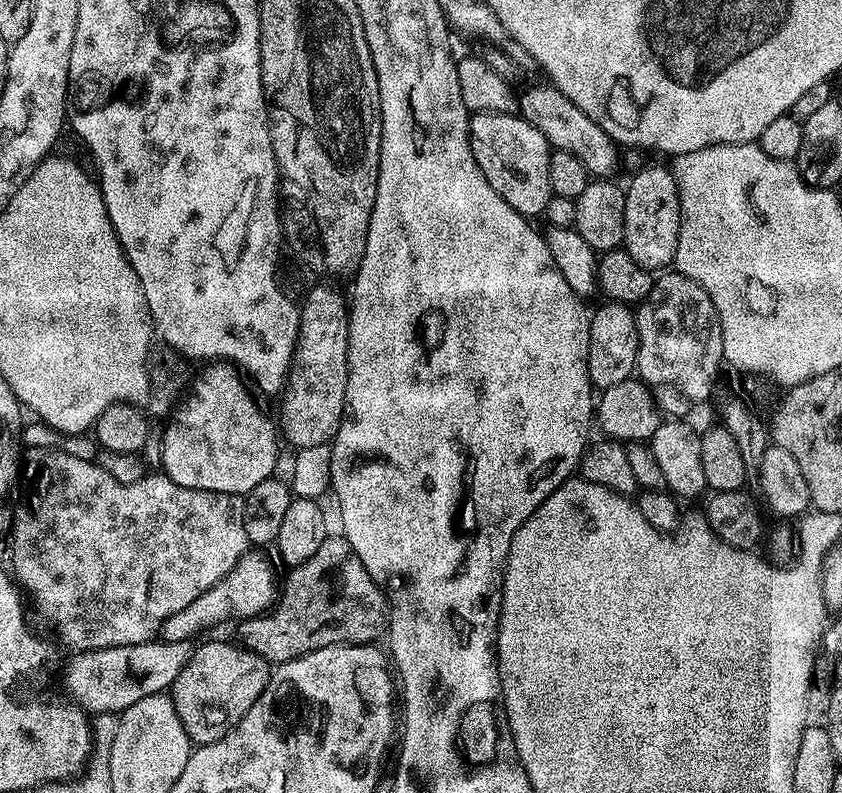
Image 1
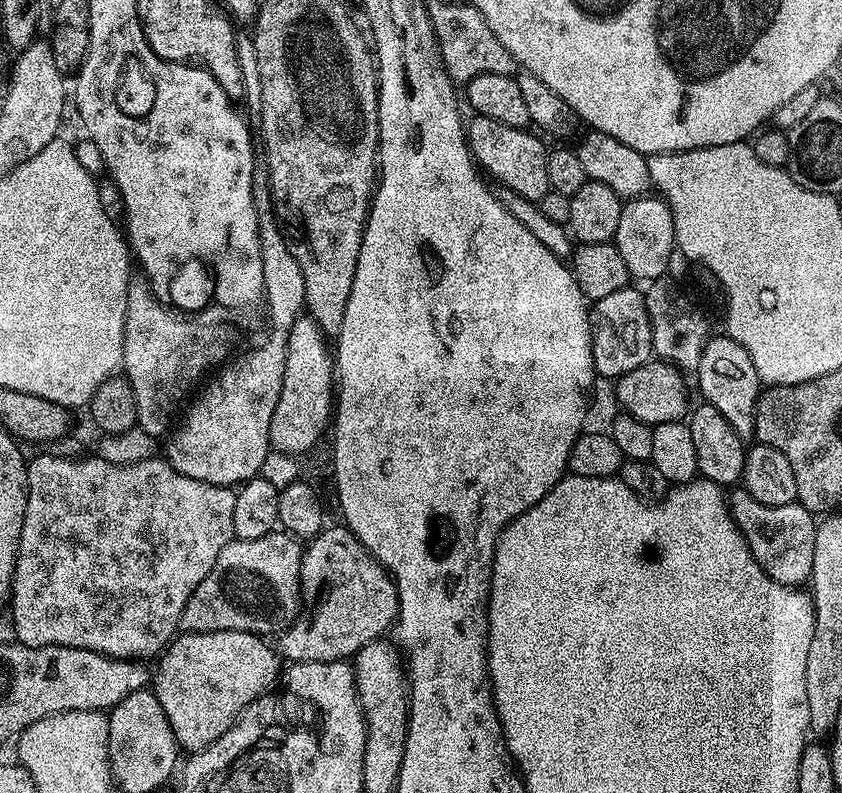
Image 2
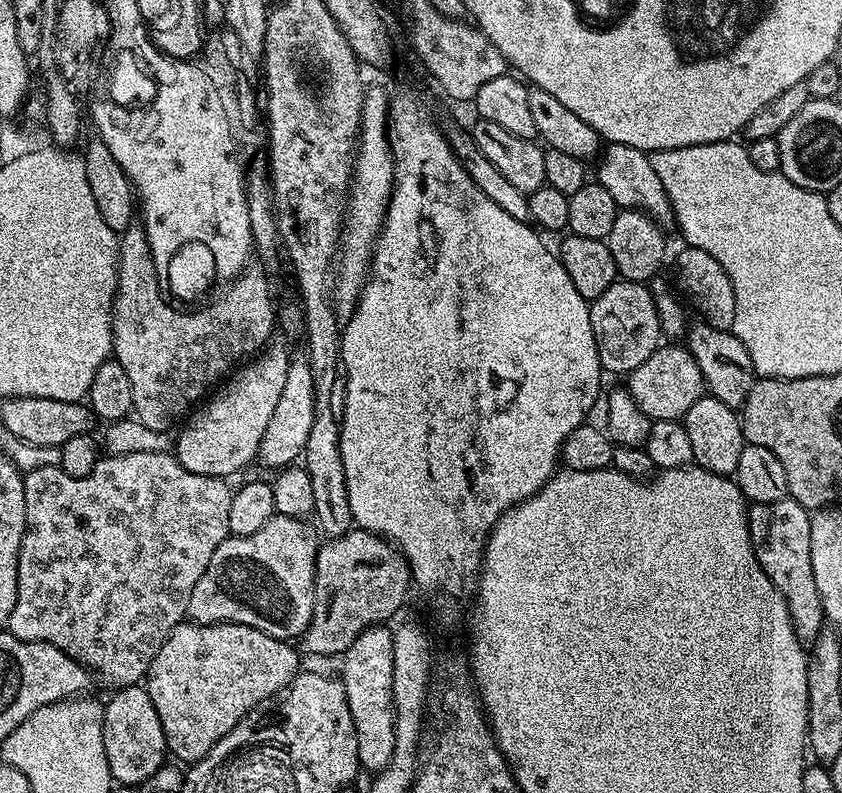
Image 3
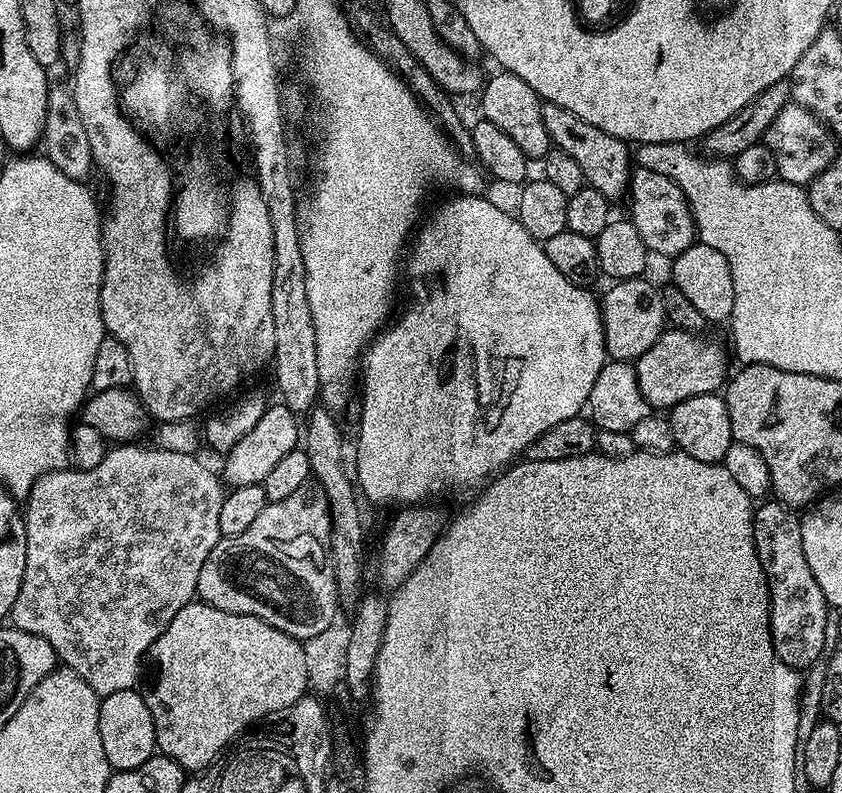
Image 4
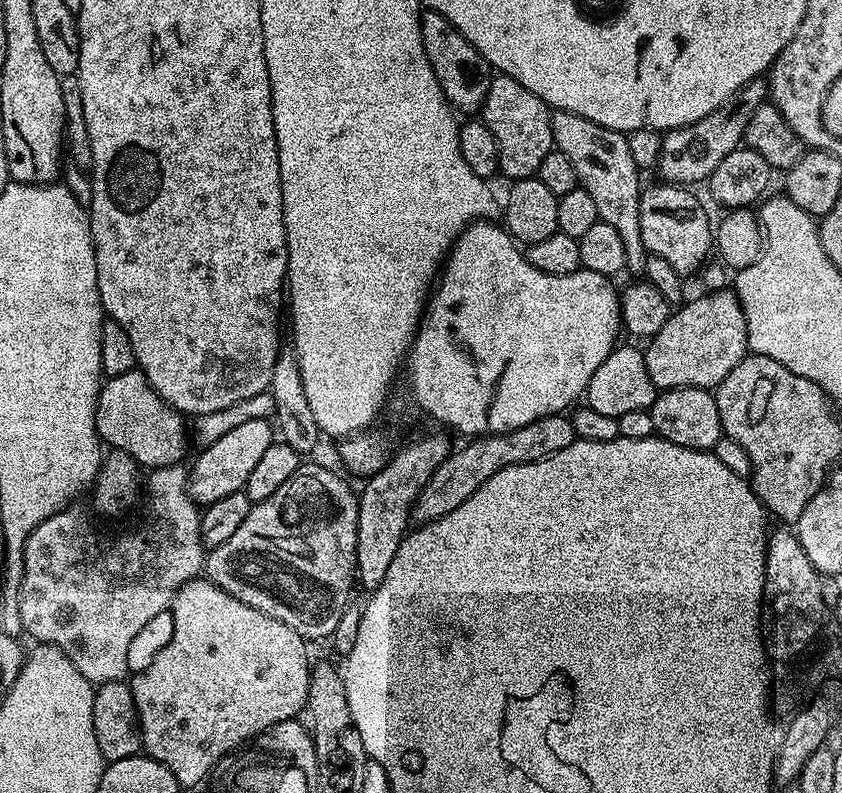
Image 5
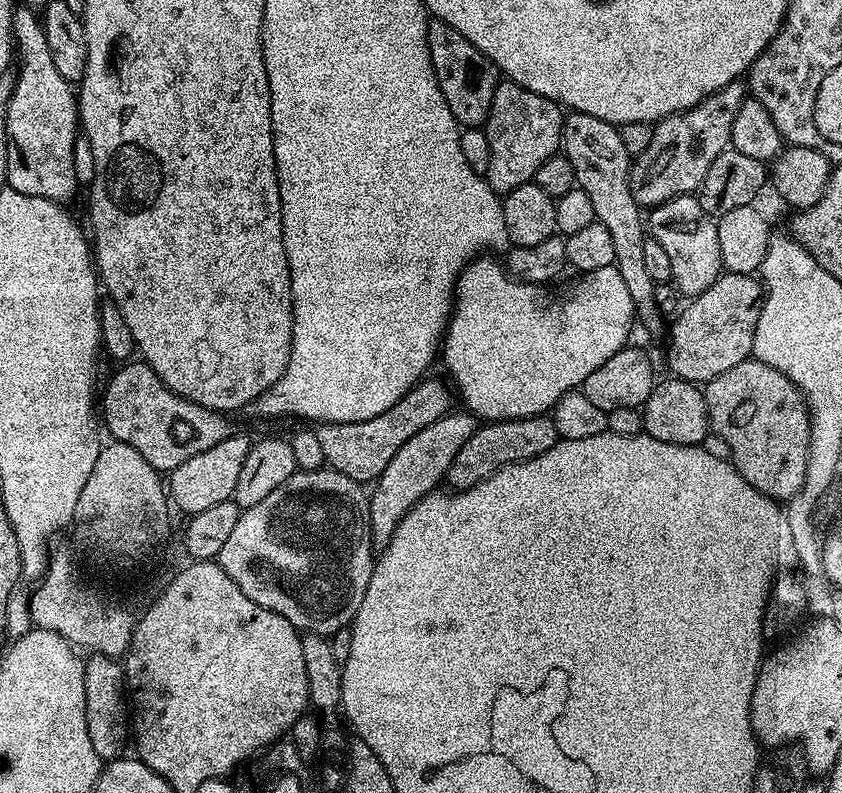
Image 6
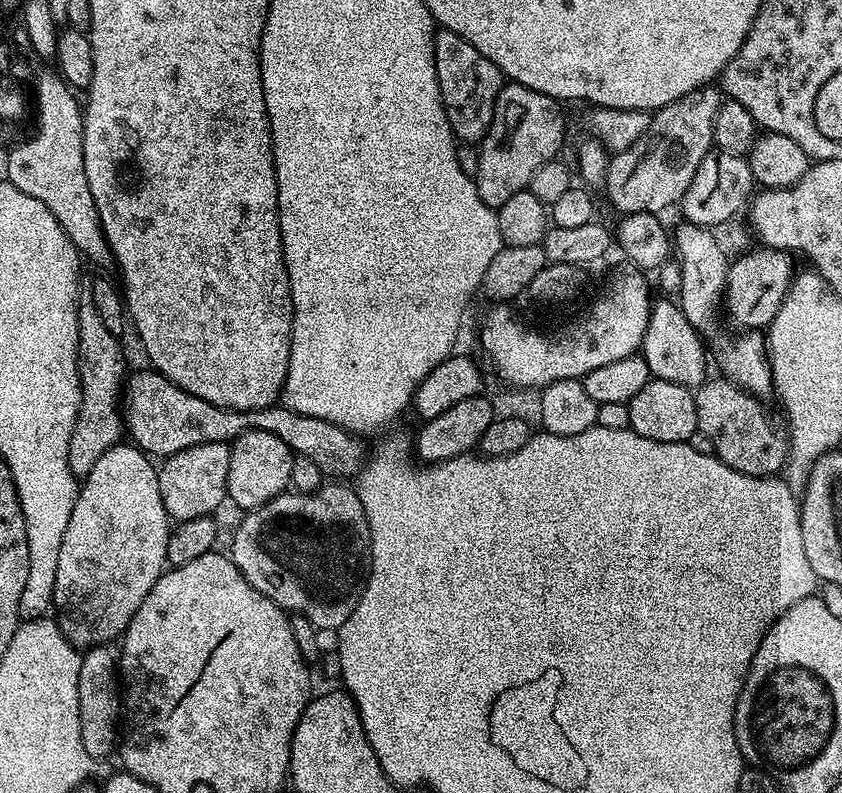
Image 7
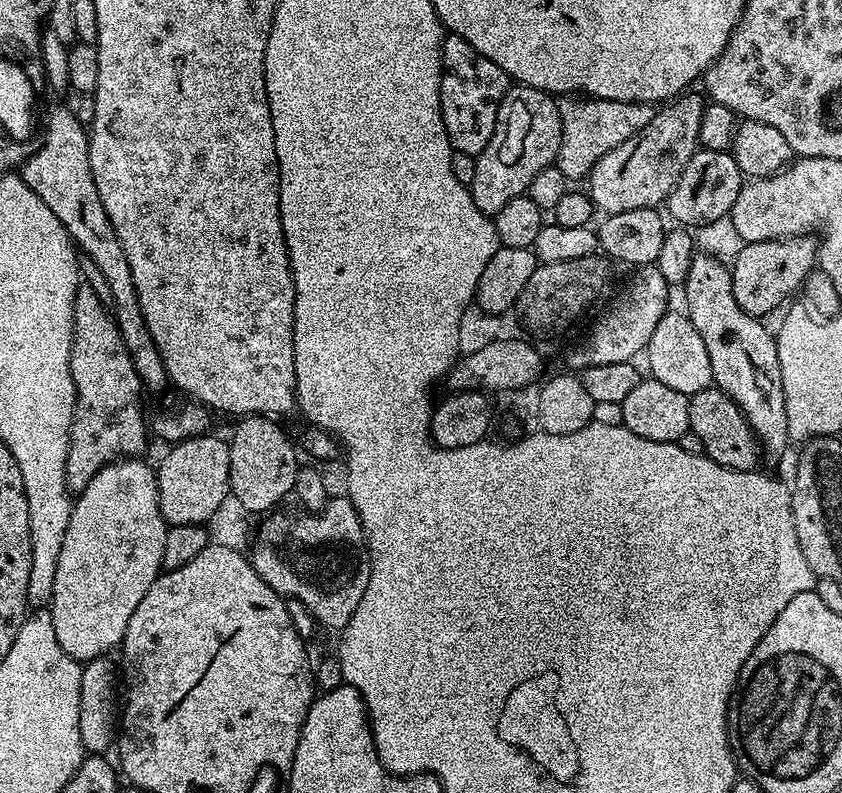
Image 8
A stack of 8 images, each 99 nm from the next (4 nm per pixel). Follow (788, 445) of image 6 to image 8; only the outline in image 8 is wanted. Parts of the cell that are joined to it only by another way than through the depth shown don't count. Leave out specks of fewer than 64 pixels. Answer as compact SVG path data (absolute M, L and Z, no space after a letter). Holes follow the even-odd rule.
M715 386L706 390L698 390L698 394L688 397L690 406L689 432L698 434L702 441L704 455L709 456L718 466L726 466L730 470L751 472L762 457L762 445L752 432L744 412L733 400Z

